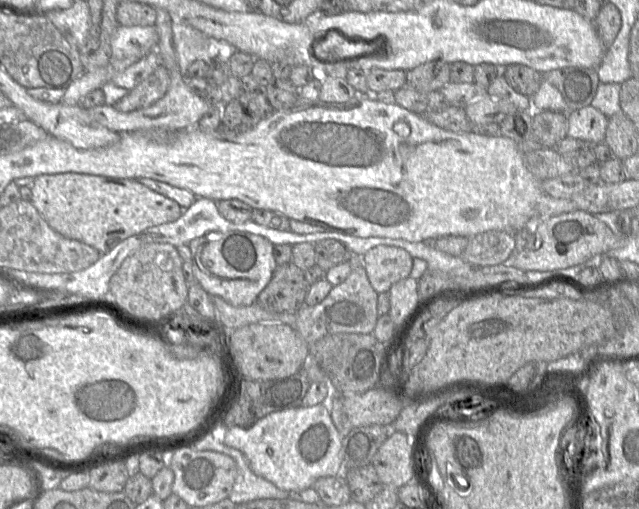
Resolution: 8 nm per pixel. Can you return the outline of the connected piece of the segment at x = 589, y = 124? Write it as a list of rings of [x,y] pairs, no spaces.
[[[591,105],[569,111],[567,136],[597,145],[602,143],[608,124],[608,117]]]

